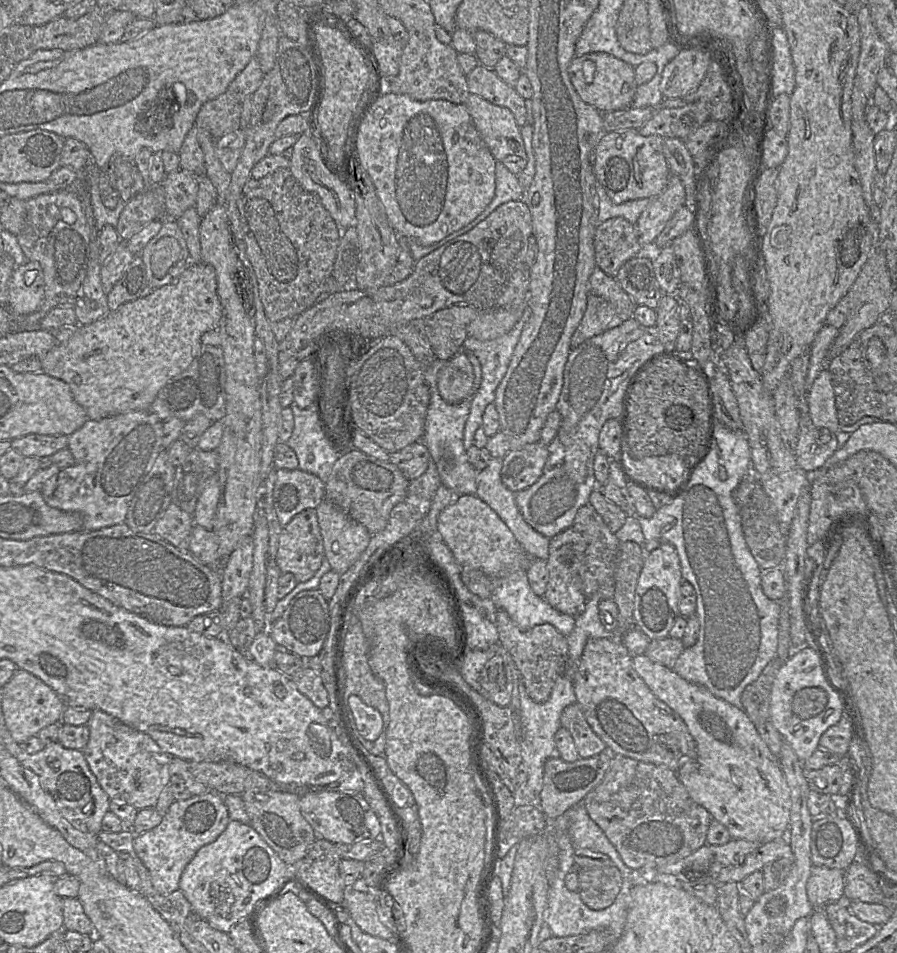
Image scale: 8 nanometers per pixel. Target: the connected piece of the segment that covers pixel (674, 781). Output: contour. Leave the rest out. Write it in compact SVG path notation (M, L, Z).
M615 755L602 782L586 795L582 803L591 819L614 845L625 865L635 871L657 869L695 852L707 843L707 832L714 820L703 806L691 798L679 781L676 771L665 765L647 763L623 755Z

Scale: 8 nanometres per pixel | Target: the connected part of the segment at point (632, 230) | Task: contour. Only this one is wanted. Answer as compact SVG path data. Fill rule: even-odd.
M623 217L610 218L595 228L595 264L609 276L615 277L620 267L642 248L636 226Z

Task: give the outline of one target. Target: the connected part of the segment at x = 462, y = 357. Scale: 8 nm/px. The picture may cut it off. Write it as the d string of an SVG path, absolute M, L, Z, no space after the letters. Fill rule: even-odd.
M461 350L444 362L437 375L437 387L443 400L457 404L474 396L473 368L465 353Z

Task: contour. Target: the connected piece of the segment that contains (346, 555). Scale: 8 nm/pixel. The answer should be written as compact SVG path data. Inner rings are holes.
M324 498L315 510L323 540L324 555L331 568L341 575L357 561L368 546L372 534L331 500Z

